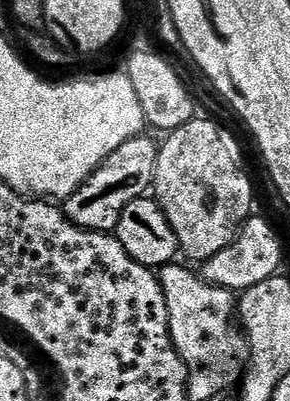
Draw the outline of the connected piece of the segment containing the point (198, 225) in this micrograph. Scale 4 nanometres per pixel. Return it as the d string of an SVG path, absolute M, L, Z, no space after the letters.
M195 117L161 140L152 184L153 198L162 206L178 238L181 254L205 261L220 253L251 218L254 187L242 168L242 151L230 131L210 119Z

